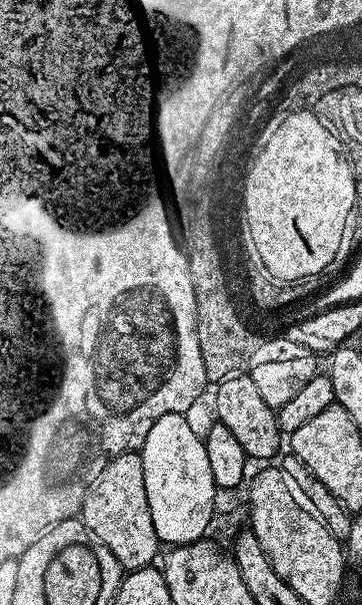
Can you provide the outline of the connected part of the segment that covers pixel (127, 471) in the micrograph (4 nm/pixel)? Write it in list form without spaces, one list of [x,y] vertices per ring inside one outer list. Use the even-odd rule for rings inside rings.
[[[139,450],[111,456],[105,463],[108,464],[101,469],[100,476],[98,471],[85,494],[79,518],[114,553],[125,572],[151,567],[161,554],[162,544],[156,536],[154,517],[150,517],[150,501],[146,501],[146,477],[142,473]]]

